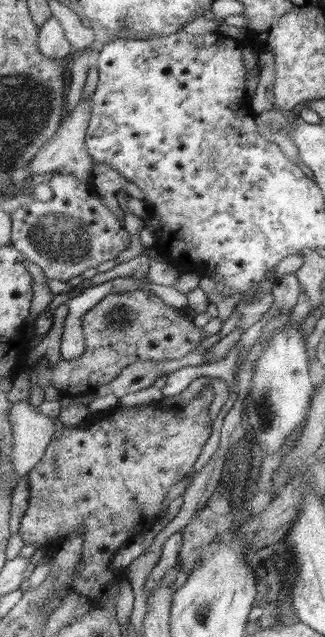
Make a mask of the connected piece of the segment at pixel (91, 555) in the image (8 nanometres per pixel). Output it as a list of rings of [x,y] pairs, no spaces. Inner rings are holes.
[[[205,385],[199,390],[199,396],[177,410],[161,409],[149,405],[127,407],[117,405],[115,408],[97,411],[84,422],[73,427],[63,427],[61,435],[52,438],[44,450],[39,462],[26,474],[28,482],[28,505],[22,515],[18,534],[23,544],[49,544],[73,534],[75,528],[83,530],[83,542],[79,571],[73,575],[73,588],[77,594],[87,597],[89,603],[105,603],[109,609],[115,607],[119,593],[117,582],[125,570],[113,570],[111,557],[119,547],[131,539],[138,539],[155,521],[161,512],[161,502],[175,482],[182,480],[191,470],[197,456],[202,451],[205,441],[211,433],[211,419],[208,406],[213,399],[213,390]]]

